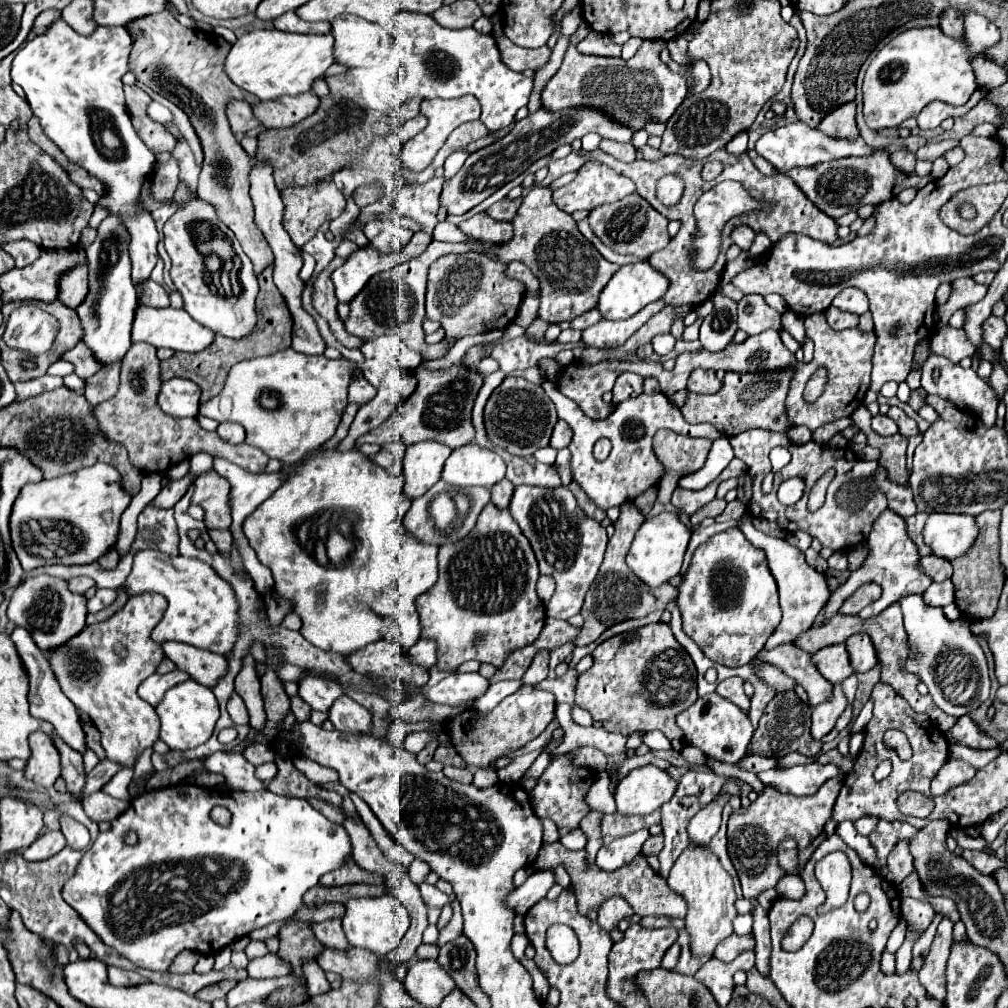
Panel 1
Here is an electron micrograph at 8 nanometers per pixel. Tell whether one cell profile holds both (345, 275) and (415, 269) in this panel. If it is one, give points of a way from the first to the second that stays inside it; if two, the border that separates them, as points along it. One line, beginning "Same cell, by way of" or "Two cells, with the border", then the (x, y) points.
Two cells, with the border (350, 303), (377, 273), (393, 269), (393, 267), (402, 265), (413, 257), (419, 256), (427, 248), (430, 240)

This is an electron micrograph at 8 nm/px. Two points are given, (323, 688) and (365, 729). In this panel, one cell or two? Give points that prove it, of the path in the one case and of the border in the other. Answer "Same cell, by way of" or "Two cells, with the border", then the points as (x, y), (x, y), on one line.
Two cells, with the border (328, 712), (328, 710), (333, 706), (333, 703), (335, 703), (335, 701), (339, 697), (342, 697), (344, 696), (344, 694), (346, 694)

